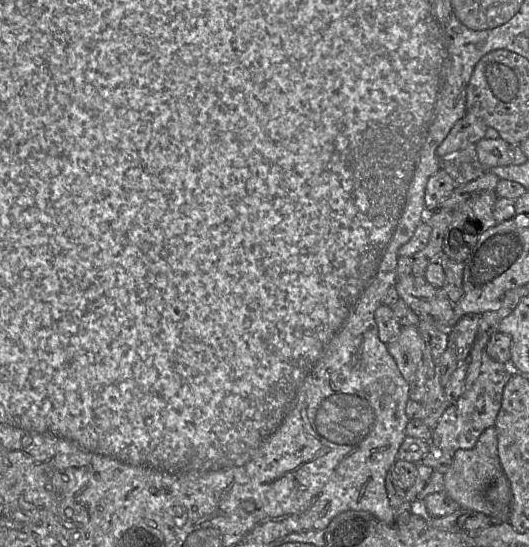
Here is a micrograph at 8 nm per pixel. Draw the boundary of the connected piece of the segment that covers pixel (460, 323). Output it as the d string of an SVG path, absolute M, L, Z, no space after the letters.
M467 314L460 317L448 330L448 348L451 349L458 361L468 360L479 328L481 314Z

